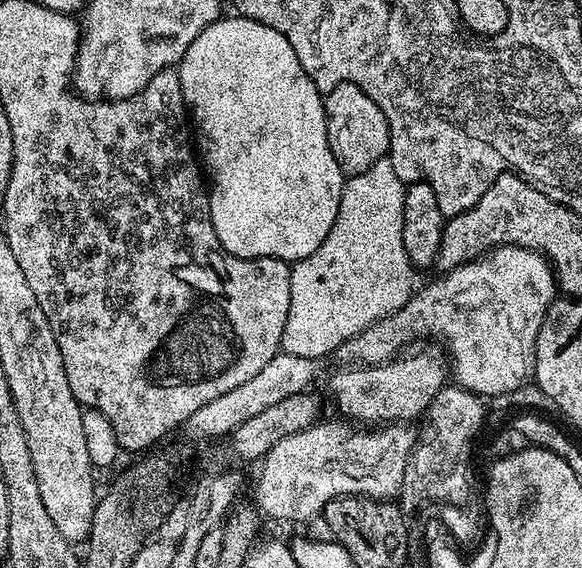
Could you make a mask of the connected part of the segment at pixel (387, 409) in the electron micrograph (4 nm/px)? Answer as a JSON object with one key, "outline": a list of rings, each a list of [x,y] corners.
{"outline":[[[431,343],[428,349],[415,349],[412,353],[404,352],[402,355],[396,356],[394,359],[386,362],[380,363],[378,365],[373,365],[370,367],[343,367],[340,368],[340,373],[335,373],[331,377],[331,393],[335,396],[335,405],[340,409],[341,412],[344,413],[347,417],[352,417],[355,421],[371,421],[367,423],[411,423],[414,422],[414,417],[417,413],[418,415],[423,415],[428,407],[430,407],[430,403],[432,399],[437,396],[439,392],[443,389],[444,386],[448,384],[449,381],[449,361],[445,356],[444,350],[440,348],[438,344]]]}

